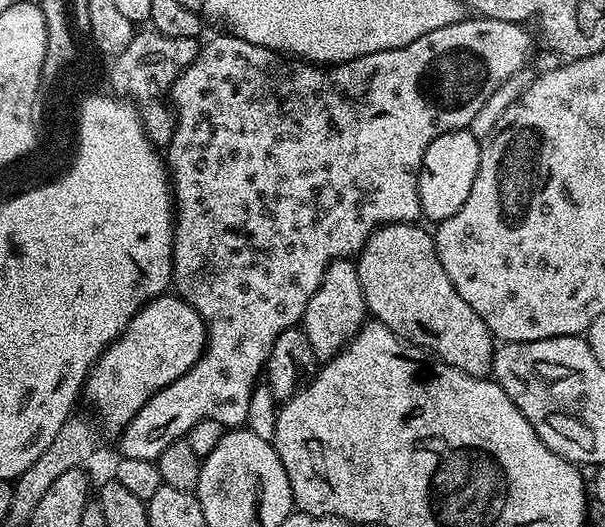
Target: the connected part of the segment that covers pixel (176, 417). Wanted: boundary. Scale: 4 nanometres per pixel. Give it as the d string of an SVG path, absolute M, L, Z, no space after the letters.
M466 16L461 22L453 22L444 28L436 28L436 32L428 32L424 36L420 36L420 40L412 40L412 44L404 44L404 48L392 48L384 52L372 52L368 56L360 56L356 60L348 60L347 62L339 62L337 64L311 64L305 60L291 60L289 57L283 56L273 50L257 46L256 44L248 44L248 40L236 38L229 32L223 32L219 38L210 38L207 42L201 43L200 49L194 62L188 64L182 69L173 86L169 87L168 98L172 103L174 112L174 130L170 133L168 145L170 147L164 150L164 161L168 167L170 181L172 183L172 221L174 224L174 256L172 259L172 286L176 291L177 297L183 298L189 306L196 308L196 312L204 320L206 325L206 350L200 356L198 363L193 366L188 372L184 372L184 376L180 376L180 380L176 380L172 384L168 384L160 392L156 392L144 404L144 408L140 408L140 412L136 412L136 416L132 416L130 423L122 429L121 434L117 435L118 454L124 458L132 460L148 460L155 461L160 452L164 452L164 448L168 448L168 444L180 442L185 439L186 434L196 424L200 424L200 420L216 420L224 428L242 428L247 425L246 417L250 414L250 401L254 398L254 381L263 377L266 369L266 361L272 352L272 344L276 344L276 336L280 336L280 332L284 332L288 328L299 325L306 311L308 300L312 300L312 296L316 292L316 288L320 288L320 284L326 275L326 269L338 258L353 259L355 256L362 253L364 244L372 237L374 231L379 230L382 226L387 226L389 222L413 222L417 223L422 218L422 209L420 208L420 196L418 195L418 173L420 172L420 164L424 160L424 152L428 148L428 144L432 144L434 140L444 132L452 132L453 130L465 130L470 127L472 120L476 120L476 112L480 112L480 108L484 108L484 104L497 90L503 89L507 85L513 74L518 74L526 66L526 61L530 58L530 34L526 31L527 27L520 22L505 22L504 20L496 20L495 18L484 18L481 16Z

